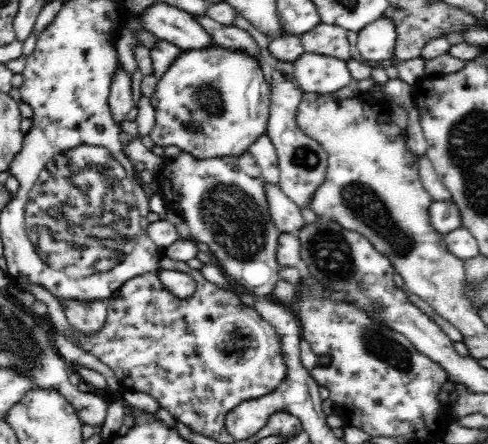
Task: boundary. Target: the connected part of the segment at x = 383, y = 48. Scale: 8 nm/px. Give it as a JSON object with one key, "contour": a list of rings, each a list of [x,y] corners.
{"contour":[[[380,17],[359,31],[357,39],[357,50],[366,61],[391,60],[395,54],[394,26],[386,19]]]}

